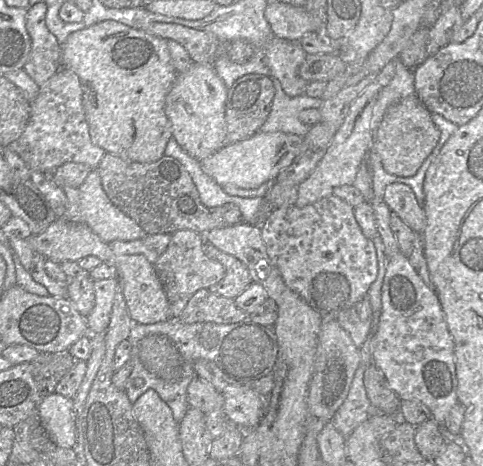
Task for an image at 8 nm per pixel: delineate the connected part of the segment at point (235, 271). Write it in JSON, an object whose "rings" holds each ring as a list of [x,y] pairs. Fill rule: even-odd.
{"rings":[[[206,241],[203,245],[203,252],[208,258],[222,264],[225,270],[223,279],[208,288],[211,293],[235,299],[253,283],[247,267],[234,256],[219,250]]]}

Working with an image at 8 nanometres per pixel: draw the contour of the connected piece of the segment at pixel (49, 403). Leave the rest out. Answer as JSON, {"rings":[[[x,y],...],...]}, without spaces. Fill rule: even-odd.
{"rings":[[[54,392],[38,403],[36,413],[55,444],[63,448],[74,446],[75,424],[72,399]]]}

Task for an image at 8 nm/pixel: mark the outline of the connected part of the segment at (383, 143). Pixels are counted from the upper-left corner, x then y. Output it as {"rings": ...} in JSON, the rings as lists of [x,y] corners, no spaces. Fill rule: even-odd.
{"rings":[[[414,94],[387,109],[375,135],[373,149],[388,173],[399,177],[411,177],[431,154],[439,138],[440,131],[432,121],[431,112]]]}

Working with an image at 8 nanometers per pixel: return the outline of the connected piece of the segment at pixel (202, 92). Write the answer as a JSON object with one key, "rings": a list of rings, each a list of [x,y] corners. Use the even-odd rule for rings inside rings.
{"rings":[[[194,63],[186,72],[178,73],[165,99],[172,137],[191,157],[202,161],[224,146],[226,135],[225,102],[228,88],[211,64]]]}

